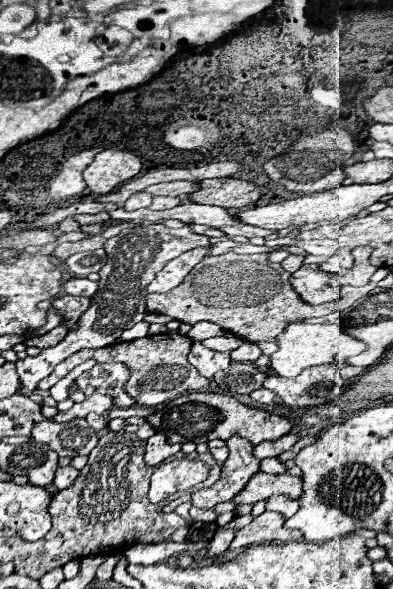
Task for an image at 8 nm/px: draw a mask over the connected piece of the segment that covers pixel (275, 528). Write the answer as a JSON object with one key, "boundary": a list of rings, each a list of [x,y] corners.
{"boundary":[[[265,511],[263,515],[255,517],[247,527],[239,529],[235,539],[231,541],[229,549],[241,549],[255,543],[269,543],[269,541],[295,541],[301,539],[299,531],[291,531],[285,525],[285,519],[279,513]]]}

